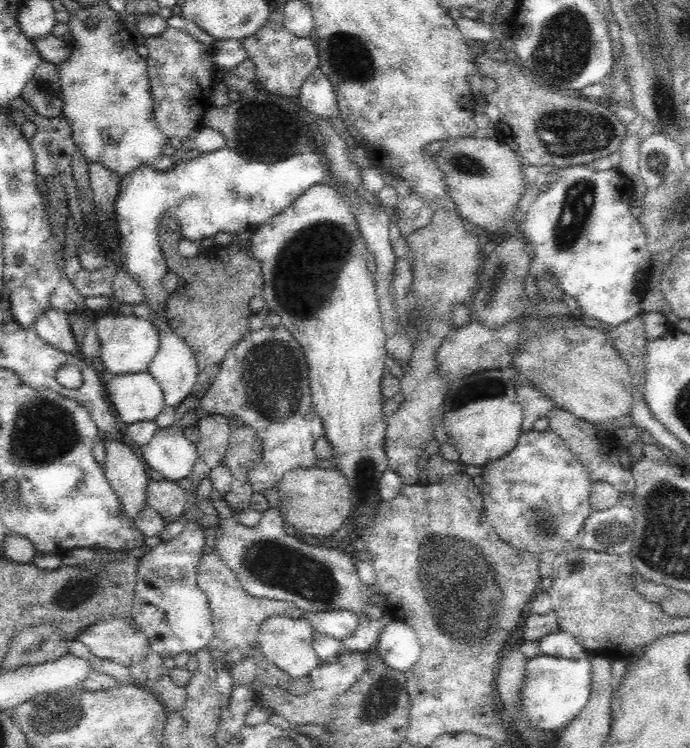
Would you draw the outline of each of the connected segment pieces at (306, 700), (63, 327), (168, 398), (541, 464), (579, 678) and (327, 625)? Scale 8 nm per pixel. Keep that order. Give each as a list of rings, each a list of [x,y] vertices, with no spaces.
[[[341,651],[336,660],[328,664],[320,664],[309,674],[312,681],[312,690],[303,695],[294,695],[293,692],[286,693],[277,706],[277,714],[282,715],[291,724],[315,723],[321,725],[325,718],[332,714],[335,698],[346,692],[358,680],[358,677],[364,674],[364,670],[368,666],[368,654],[369,651],[351,653]]]
[[[46,310],[33,325],[38,336],[50,346],[68,354],[74,354],[79,350],[79,344],[65,312]]]
[[[164,313],[158,315],[153,323],[159,330],[159,348],[147,371],[156,378],[156,381],[162,387],[165,405],[176,407],[192,393],[194,382],[196,382],[198,376],[196,357],[194,357],[194,351],[184,342],[184,339],[178,337],[170,329]]]
[[[552,430],[523,432],[516,446],[505,457],[493,460],[481,467],[484,479],[481,485],[483,494],[484,512],[487,521],[490,522],[493,531],[510,546],[522,548],[534,554],[552,550],[560,552],[566,544],[580,532],[588,514],[591,512],[589,501],[590,488],[593,480],[590,480],[588,471],[574,453],[566,448],[564,441],[555,435]]]
[[[541,654],[528,659],[525,668],[525,682],[520,692],[520,711],[526,721],[544,732],[564,729],[586,706],[592,686],[592,664],[574,658],[551,658]]]
[[[330,610],[304,613],[302,618],[306,618],[313,627],[313,631],[330,634],[342,641],[356,632],[360,626],[358,615],[350,610]]]

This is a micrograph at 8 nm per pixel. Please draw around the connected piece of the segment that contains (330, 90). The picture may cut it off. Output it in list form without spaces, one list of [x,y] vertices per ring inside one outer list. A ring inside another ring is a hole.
[[[319,66],[309,72],[300,89],[299,99],[308,112],[332,121],[332,126],[334,118],[340,118],[334,87]]]

